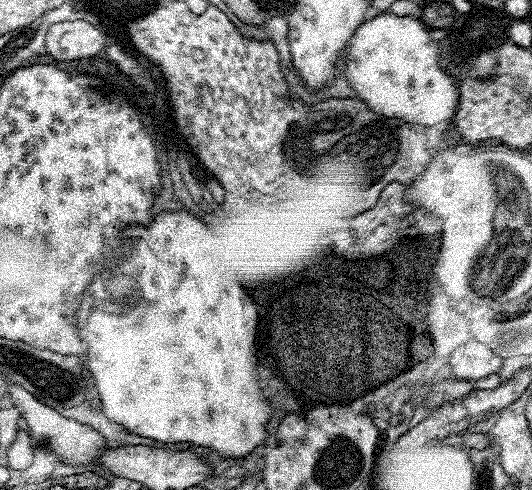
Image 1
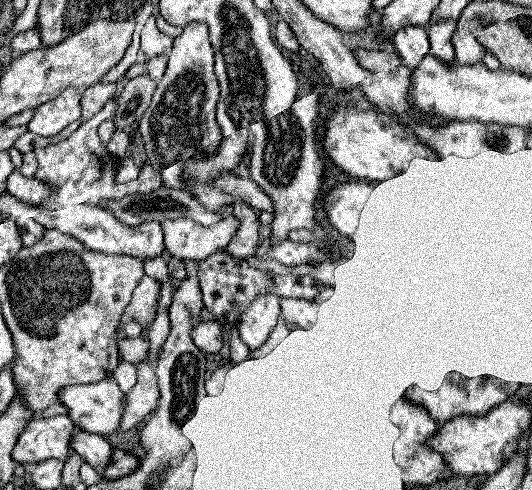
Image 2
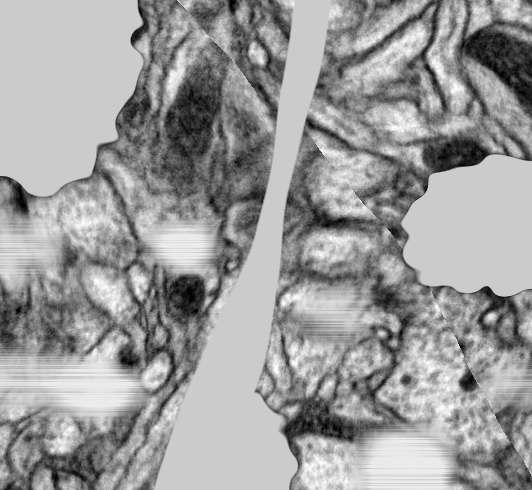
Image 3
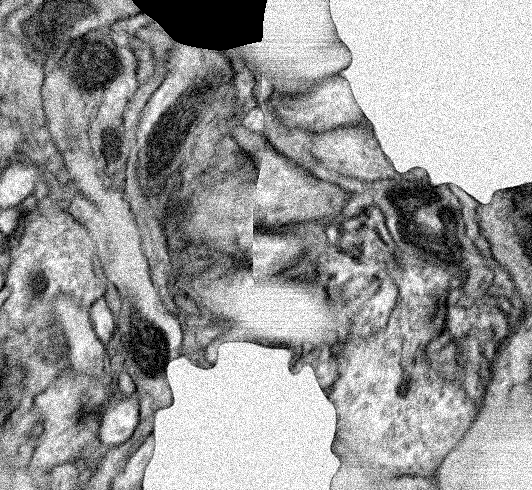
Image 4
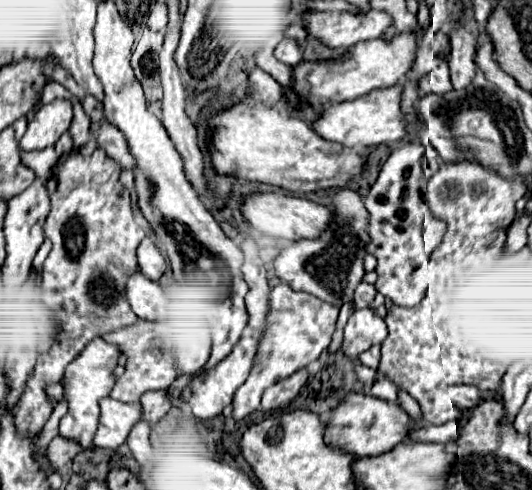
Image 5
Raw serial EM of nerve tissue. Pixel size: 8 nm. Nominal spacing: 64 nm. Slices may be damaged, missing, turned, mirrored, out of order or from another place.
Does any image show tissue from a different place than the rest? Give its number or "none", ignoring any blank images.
1

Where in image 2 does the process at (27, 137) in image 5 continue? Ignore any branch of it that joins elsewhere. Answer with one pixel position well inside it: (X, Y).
(53, 118)

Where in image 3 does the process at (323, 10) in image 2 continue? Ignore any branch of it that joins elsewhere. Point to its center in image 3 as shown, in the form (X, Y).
(337, 15)

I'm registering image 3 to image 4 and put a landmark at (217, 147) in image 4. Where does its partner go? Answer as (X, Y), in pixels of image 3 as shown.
(252, 108)

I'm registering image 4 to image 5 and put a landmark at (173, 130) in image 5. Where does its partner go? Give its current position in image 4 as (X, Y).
(135, 203)

